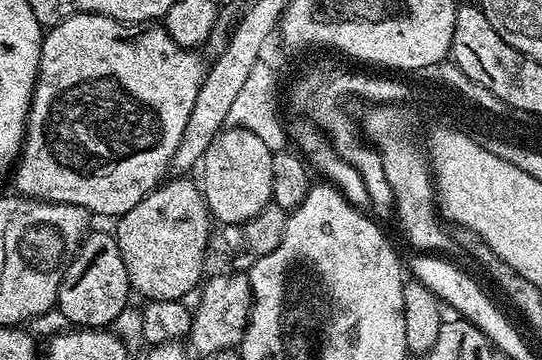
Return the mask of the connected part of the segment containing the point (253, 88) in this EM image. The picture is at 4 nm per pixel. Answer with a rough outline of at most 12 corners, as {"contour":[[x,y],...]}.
{"contour":[[279,29],[255,64],[225,125],[252,130],[264,146],[288,144],[280,113],[287,51]]}

